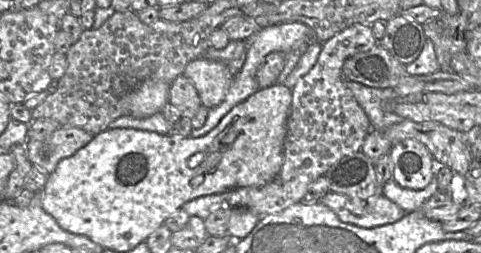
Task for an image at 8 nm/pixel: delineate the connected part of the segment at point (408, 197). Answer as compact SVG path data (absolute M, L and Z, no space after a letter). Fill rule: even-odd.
M435 176L425 188L420 190L402 188L391 178L383 184L382 195L406 213L411 213L418 210L437 191Z

